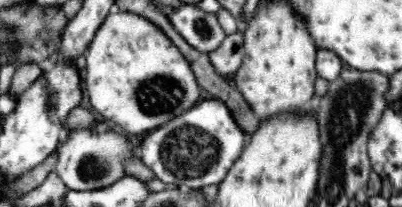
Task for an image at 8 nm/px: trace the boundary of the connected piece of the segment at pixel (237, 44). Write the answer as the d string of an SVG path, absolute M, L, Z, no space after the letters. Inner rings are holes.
M237 32L227 35L222 45L208 53L214 70L224 78L231 79L235 71L242 65L244 59L244 32Z

